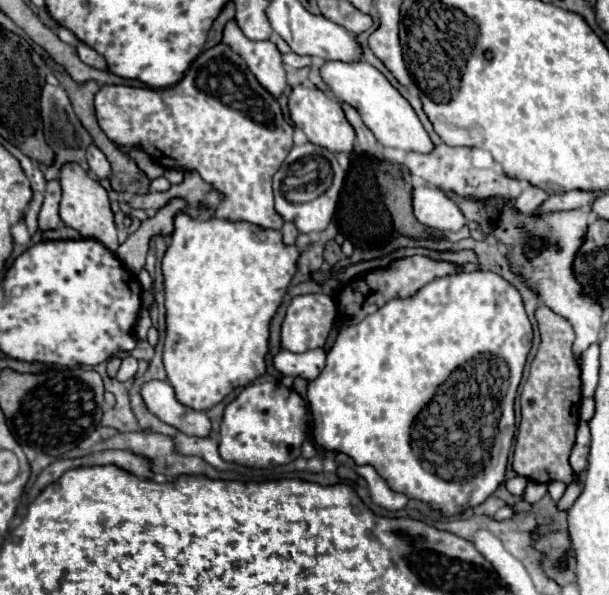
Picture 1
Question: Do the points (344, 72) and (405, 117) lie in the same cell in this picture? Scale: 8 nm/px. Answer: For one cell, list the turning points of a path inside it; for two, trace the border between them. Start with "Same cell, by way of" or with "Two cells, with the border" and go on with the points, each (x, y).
Same cell, by way of (374, 96)

